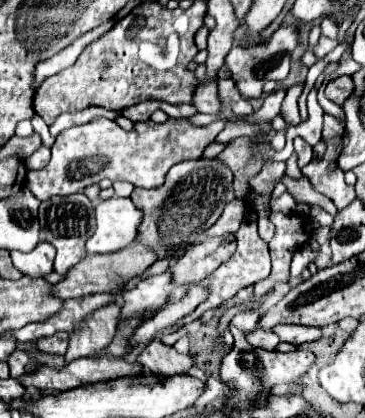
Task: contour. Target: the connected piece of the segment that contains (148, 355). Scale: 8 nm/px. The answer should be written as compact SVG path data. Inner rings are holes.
M151 343L141 355L141 365L147 367L155 377L173 377L173 375L189 375L195 367L191 355L177 353L173 347L163 343Z

